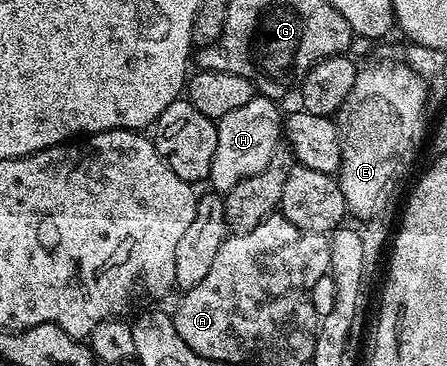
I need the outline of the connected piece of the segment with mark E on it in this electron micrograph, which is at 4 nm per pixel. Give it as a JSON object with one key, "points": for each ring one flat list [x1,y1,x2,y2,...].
{"points":[[372,62,369,66,360,66,354,76,353,87,350,88,349,94,340,103,340,106,336,108,334,113,334,121,336,123,336,132,338,134,338,140,340,141,340,165,338,167,338,183,340,185,340,191,344,197,344,205,347,213,352,214,357,220,365,220,367,218,374,218,378,215,383,215,388,206,388,197,392,194,392,189,396,186,396,181,403,176,408,170,408,165,416,158,416,138,412,134,416,134,420,130,420,125,424,122,424,112,426,113,426,107,428,105,428,83,424,78,420,79,420,74,416,70,411,70,404,62]]}

